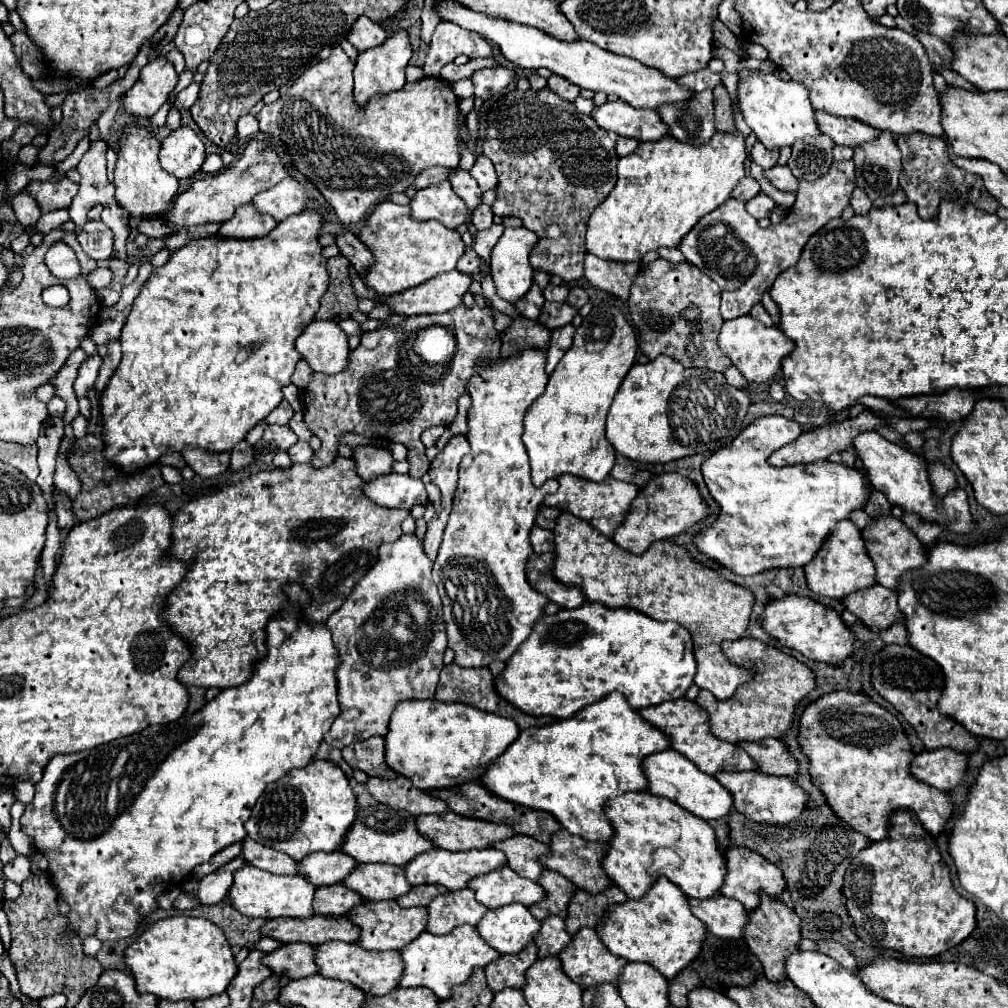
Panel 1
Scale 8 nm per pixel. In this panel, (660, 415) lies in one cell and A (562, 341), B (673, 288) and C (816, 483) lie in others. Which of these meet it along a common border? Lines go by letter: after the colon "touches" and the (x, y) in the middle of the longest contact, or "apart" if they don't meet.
A: apart
B: touches (686, 366)
C: touches (730, 442)

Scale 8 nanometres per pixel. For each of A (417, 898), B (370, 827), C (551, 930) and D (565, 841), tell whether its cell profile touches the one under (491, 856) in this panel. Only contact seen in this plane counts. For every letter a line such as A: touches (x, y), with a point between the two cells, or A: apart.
A: touches (431, 883)
B: touches (417, 855)
C: apart
D: apart

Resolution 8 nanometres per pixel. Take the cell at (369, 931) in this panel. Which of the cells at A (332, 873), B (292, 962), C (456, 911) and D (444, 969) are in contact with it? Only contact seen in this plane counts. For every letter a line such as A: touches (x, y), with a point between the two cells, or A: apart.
A: apart
B: apart
C: touches (427, 918)
D: touches (411, 940)

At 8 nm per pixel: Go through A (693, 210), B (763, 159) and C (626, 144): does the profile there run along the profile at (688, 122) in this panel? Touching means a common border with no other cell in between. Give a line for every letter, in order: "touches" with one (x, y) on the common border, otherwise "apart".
A: touches (691, 143)
B: apart
C: apart

